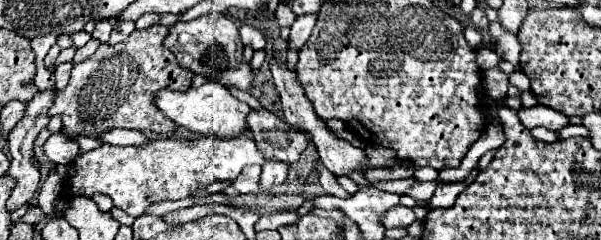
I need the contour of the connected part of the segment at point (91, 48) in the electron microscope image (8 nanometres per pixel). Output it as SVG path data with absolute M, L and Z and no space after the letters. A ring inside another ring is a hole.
M90 40L86 46L78 48L78 50L76 50L76 56L74 56L74 64L84 62L92 52L96 52L96 48L98 48L98 46L100 46L100 42L98 42L98 40Z

